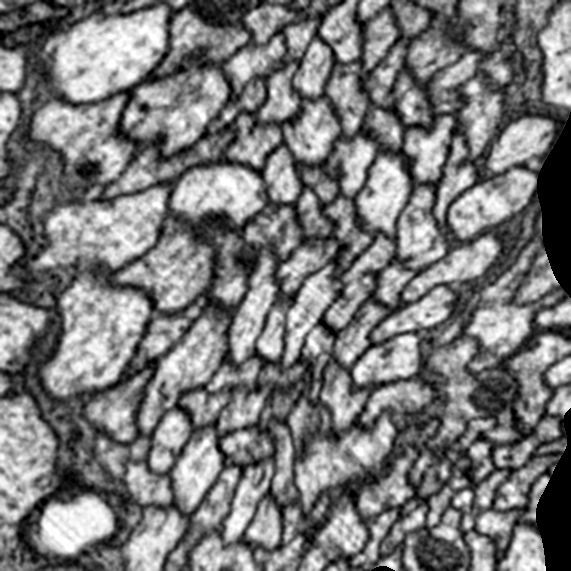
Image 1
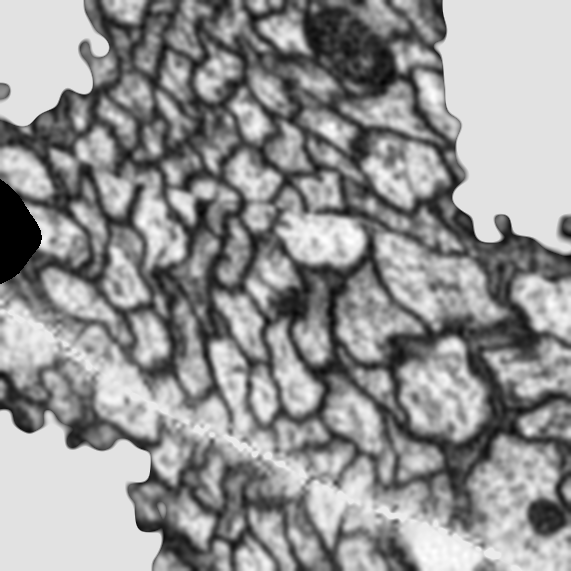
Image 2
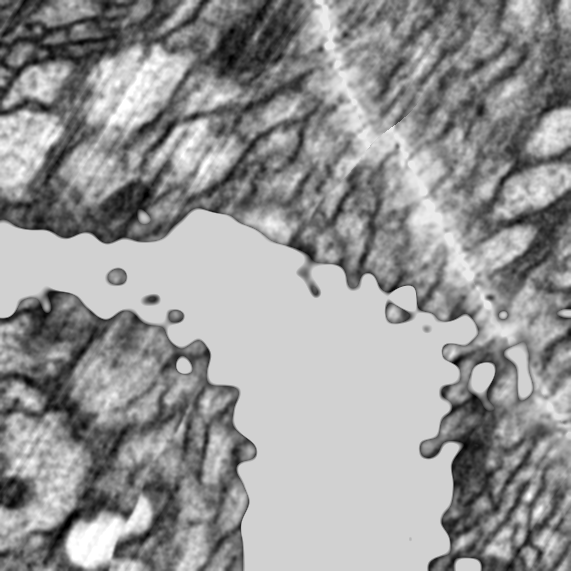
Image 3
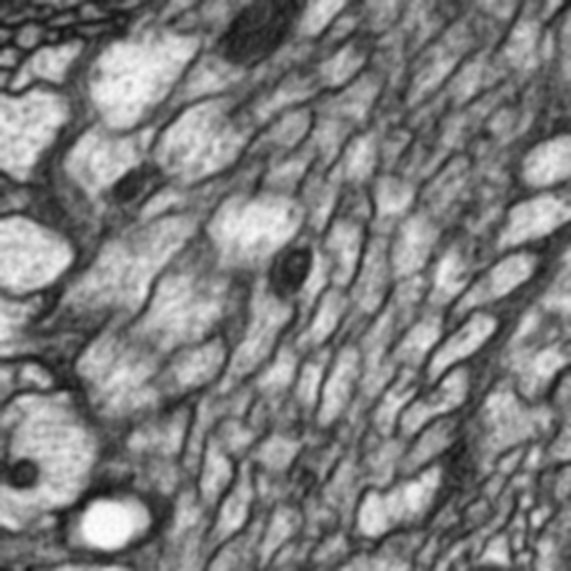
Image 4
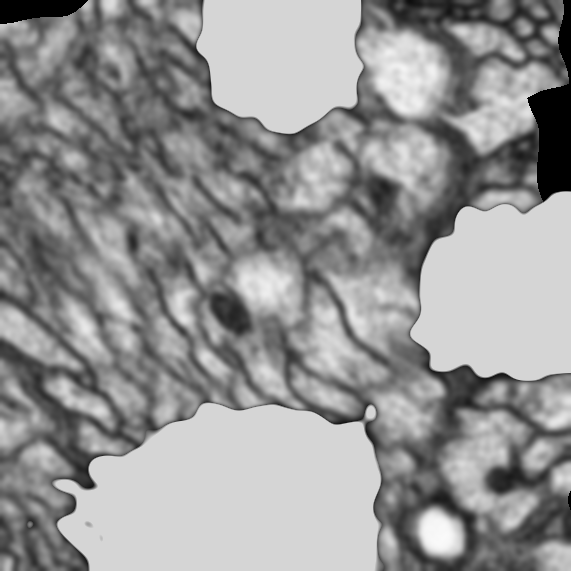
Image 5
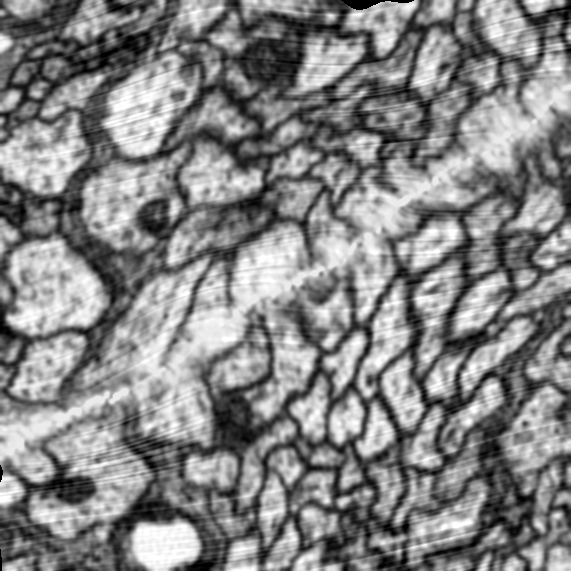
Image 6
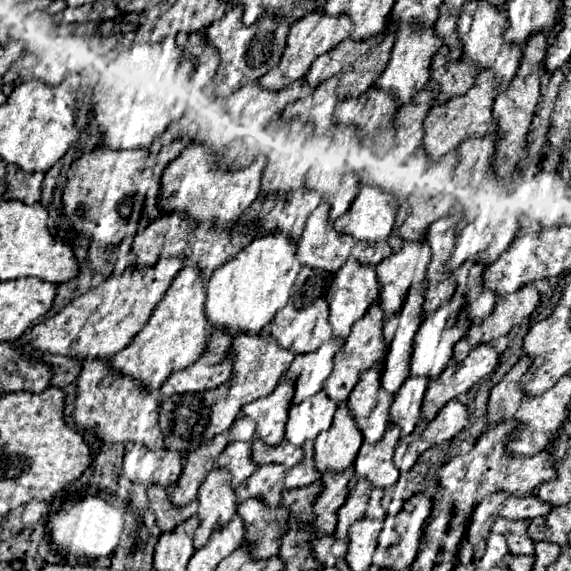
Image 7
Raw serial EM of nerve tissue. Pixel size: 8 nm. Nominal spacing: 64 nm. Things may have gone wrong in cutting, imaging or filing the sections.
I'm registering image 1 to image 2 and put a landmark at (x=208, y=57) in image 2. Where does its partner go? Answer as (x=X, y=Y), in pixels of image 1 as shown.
(x=341, y=25)

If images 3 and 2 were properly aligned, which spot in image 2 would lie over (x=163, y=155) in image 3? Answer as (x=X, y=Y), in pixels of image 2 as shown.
(x=446, y=182)

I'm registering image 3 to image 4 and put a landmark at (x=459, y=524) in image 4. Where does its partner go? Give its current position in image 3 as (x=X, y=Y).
(x=461, y=520)

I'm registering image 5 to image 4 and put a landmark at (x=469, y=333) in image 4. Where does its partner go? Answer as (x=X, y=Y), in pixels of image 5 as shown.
(x=68, y=389)

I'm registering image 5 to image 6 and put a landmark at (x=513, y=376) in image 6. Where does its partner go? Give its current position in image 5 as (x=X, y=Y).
(x=70, y=431)

